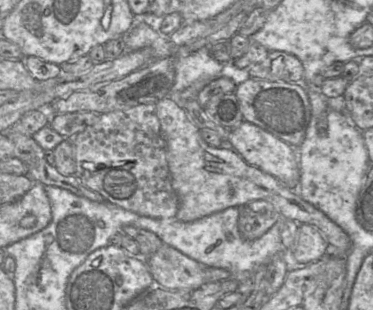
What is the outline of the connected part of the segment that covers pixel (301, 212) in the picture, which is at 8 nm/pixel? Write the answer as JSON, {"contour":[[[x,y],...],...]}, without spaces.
{"contour":[[[164,98],[157,102],[157,117],[166,143],[172,187],[179,199],[176,219],[193,222],[229,207],[243,206],[256,200],[270,202],[281,218],[298,224],[315,226],[329,244],[326,255],[346,255],[351,248],[348,234],[323,212],[304,201],[297,190],[284,186],[278,179],[248,164],[228,145],[211,147],[202,138],[200,129],[192,122],[187,112],[175,101]]]}

